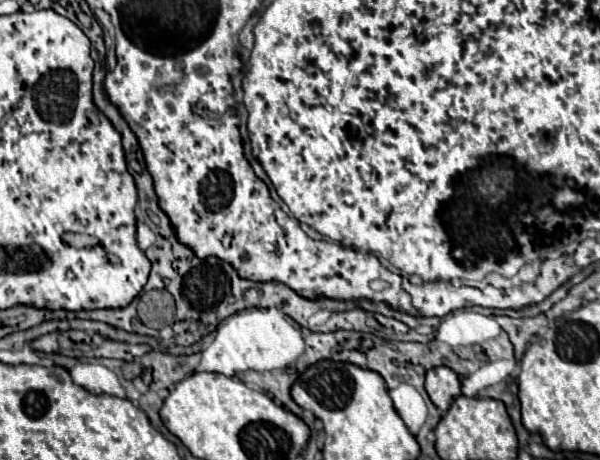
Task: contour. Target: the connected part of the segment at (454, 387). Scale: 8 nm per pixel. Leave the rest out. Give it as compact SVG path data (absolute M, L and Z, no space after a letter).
M441 365L441 367L433 367L427 371L425 391L441 411L447 411L453 399L461 395L461 383L453 369Z

